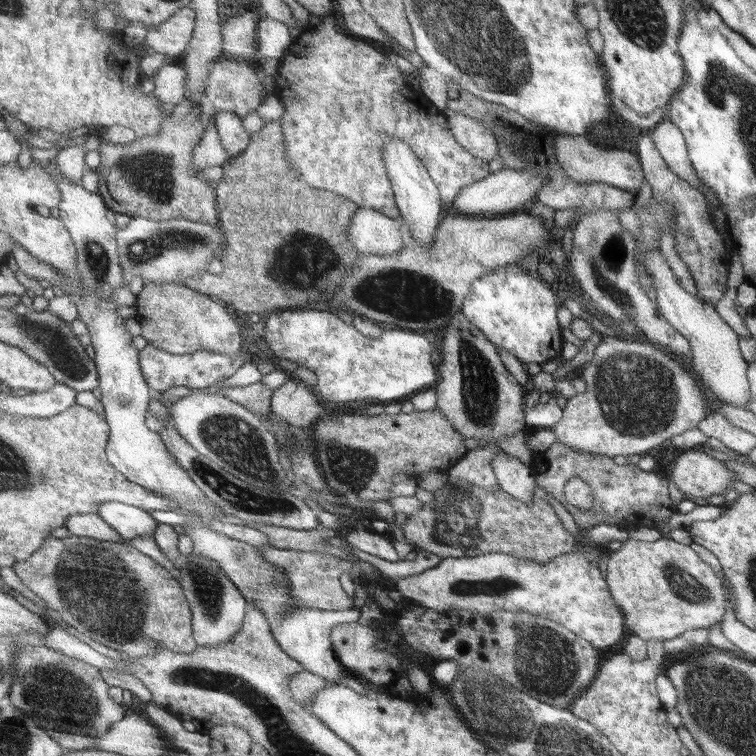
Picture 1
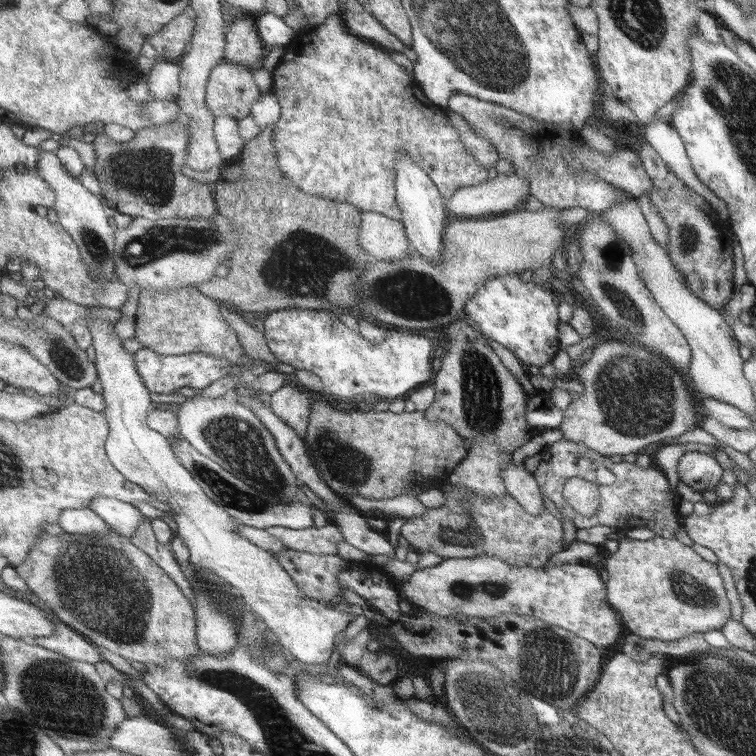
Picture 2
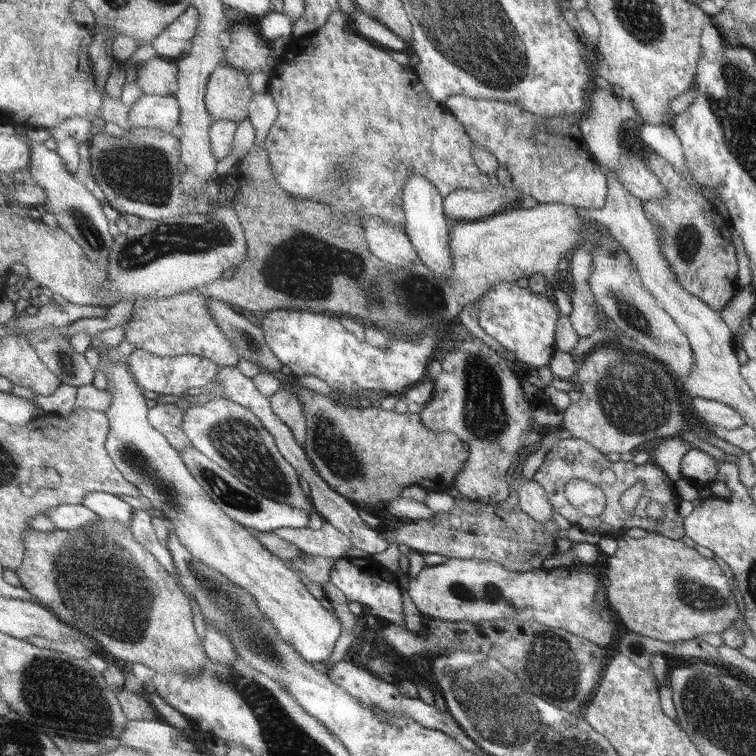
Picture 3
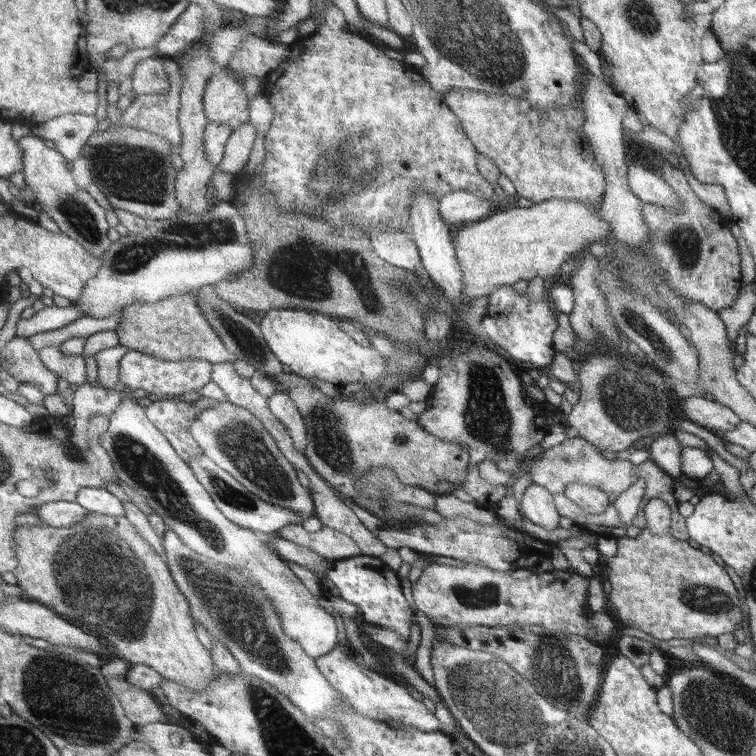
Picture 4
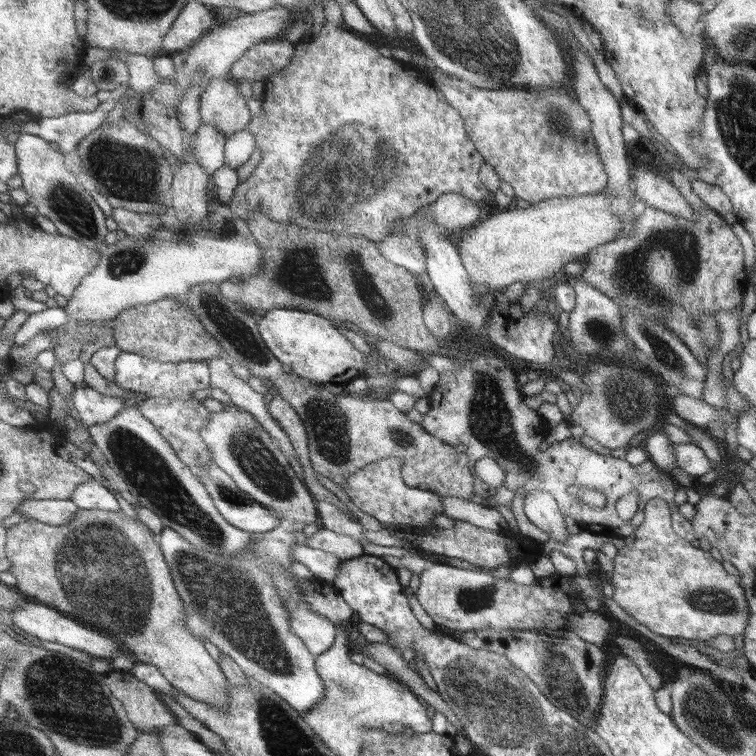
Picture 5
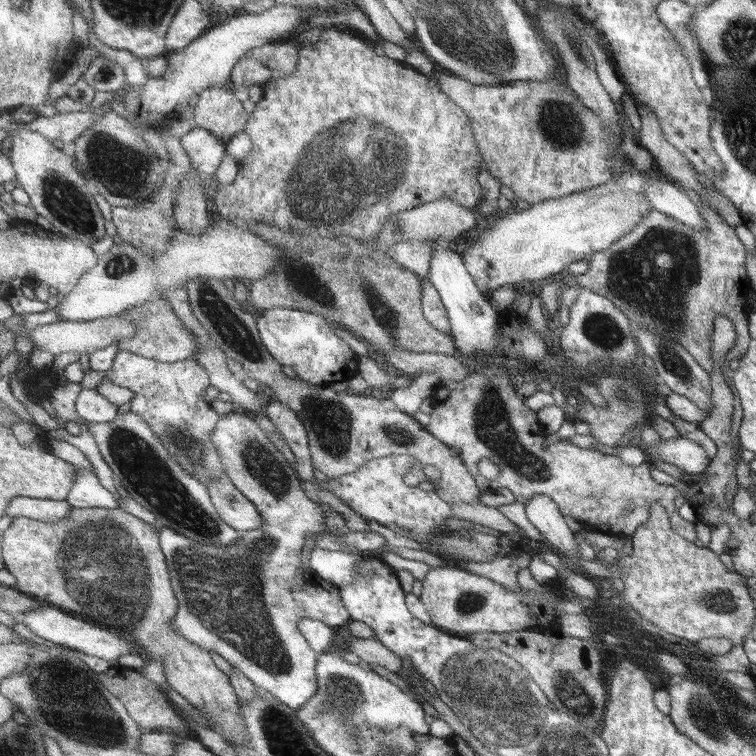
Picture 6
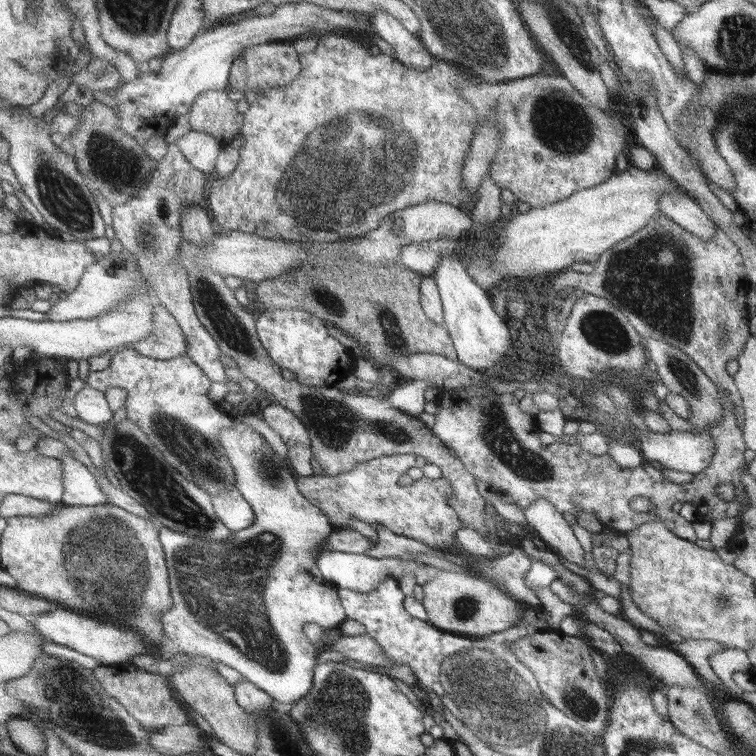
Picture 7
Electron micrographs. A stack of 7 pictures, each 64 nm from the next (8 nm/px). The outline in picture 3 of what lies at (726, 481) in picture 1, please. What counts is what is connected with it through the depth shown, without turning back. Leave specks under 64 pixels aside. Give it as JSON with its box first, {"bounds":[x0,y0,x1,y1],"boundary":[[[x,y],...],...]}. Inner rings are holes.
{"bounds":[681,450,717,488],"boundary":[[[689,450],[681,460],[681,476],[693,488],[709,488],[715,482],[717,474],[717,460],[707,452]]]}

